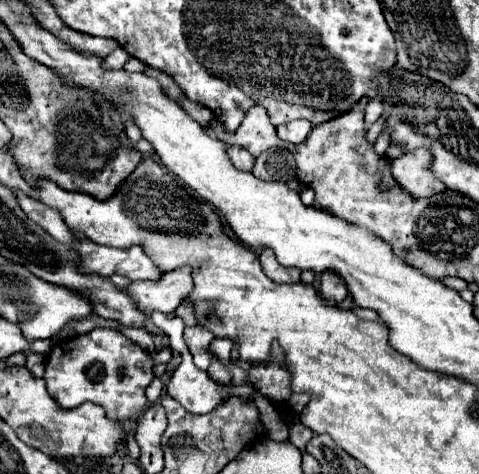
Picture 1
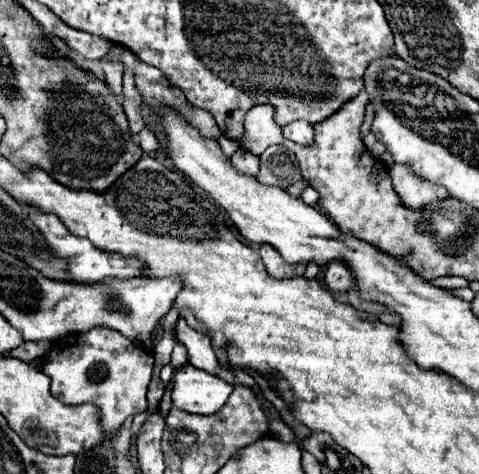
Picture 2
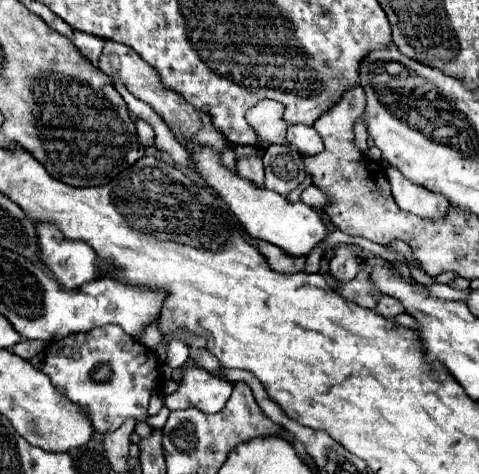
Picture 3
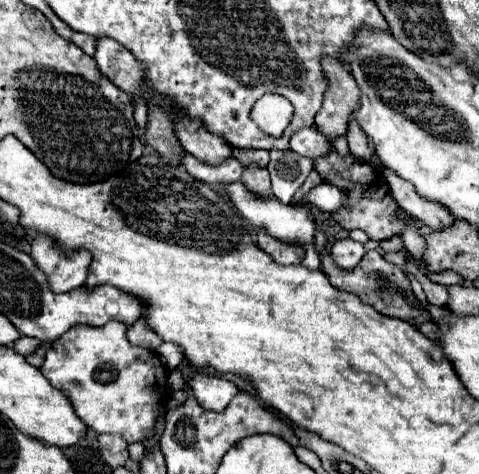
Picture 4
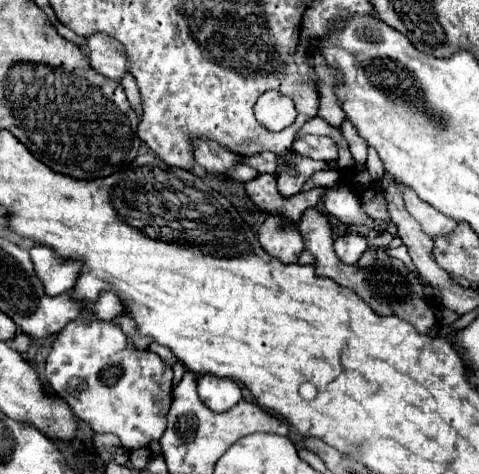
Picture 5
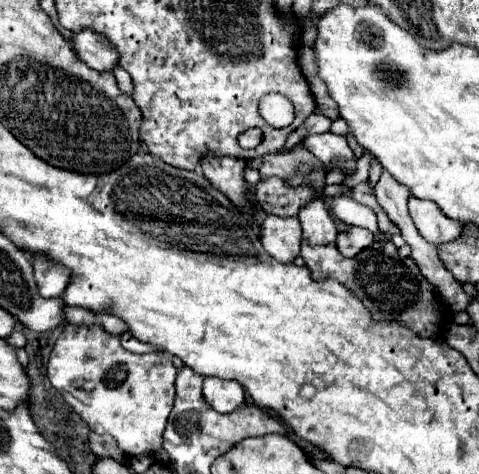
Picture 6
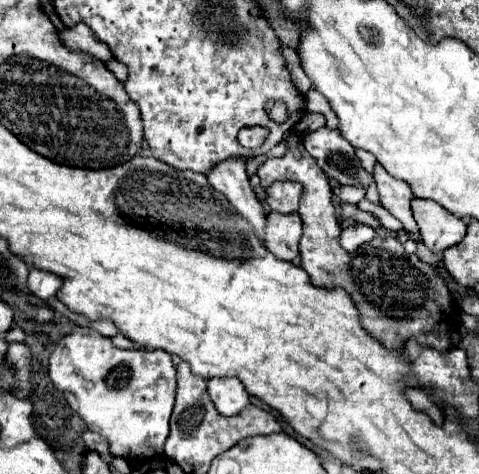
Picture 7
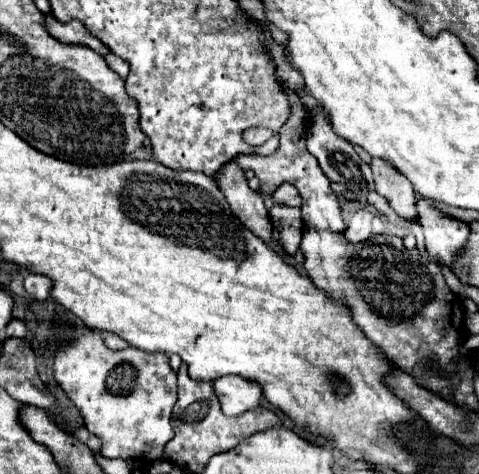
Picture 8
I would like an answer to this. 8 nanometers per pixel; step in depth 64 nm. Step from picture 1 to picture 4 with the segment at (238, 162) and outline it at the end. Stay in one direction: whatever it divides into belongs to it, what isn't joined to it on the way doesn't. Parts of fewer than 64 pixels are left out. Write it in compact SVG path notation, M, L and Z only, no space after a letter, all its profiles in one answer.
M246 166L244 172L242 172L242 182L256 194L264 196L264 194L272 194L270 190L270 176L268 176L268 170L266 168L260 168L260 166Z

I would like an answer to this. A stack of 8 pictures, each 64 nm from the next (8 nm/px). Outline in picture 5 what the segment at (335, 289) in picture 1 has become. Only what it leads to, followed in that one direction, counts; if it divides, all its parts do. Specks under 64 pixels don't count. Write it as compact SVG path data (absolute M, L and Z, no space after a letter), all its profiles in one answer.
M360 234L338 236L334 242L334 252L344 264L356 264L366 248L368 248L368 242Z

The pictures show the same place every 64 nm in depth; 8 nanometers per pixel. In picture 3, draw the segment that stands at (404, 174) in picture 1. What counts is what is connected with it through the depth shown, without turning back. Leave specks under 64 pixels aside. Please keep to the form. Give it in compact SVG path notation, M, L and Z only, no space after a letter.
M394 166L386 170L386 176L390 180L394 200L402 210L430 220L444 218L444 212L448 210L448 200L444 198L444 194L414 184Z

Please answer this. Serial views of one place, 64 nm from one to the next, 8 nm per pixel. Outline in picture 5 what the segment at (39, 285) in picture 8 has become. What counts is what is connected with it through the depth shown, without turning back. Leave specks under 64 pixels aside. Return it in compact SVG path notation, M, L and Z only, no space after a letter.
M34 244L30 250L36 274L40 276L48 294L70 292L80 276L80 260L64 260L46 244Z

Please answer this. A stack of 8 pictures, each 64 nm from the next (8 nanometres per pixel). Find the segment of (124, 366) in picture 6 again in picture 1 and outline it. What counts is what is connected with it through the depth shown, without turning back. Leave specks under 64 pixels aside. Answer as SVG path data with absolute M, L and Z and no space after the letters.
M94 328L88 334L58 342L48 356L44 382L48 394L62 408L76 408L84 402L106 408L108 416L118 422L136 418L146 410L146 386L152 382L152 358L118 330Z

